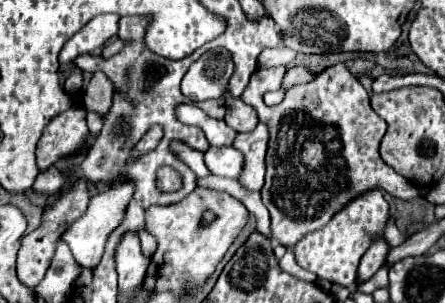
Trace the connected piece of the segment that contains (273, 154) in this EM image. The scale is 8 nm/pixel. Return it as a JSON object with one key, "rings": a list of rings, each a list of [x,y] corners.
{"rings":[[[343,63],[331,65],[315,73],[309,83],[293,85],[285,93],[285,99],[275,107],[267,107],[263,103],[261,89],[267,89],[267,69],[257,69],[257,73],[253,73],[241,99],[259,113],[259,121],[265,123],[269,129],[269,145],[265,155],[267,173],[261,197],[263,205],[271,213],[271,237],[275,241],[279,241],[285,247],[291,247],[293,241],[297,241],[297,237],[313,229],[321,229],[321,225],[325,225],[325,221],[329,221],[329,217],[333,217],[347,201],[375,187],[385,189],[387,193],[399,199],[421,197],[413,183],[393,173],[393,169],[389,169],[389,165],[381,161],[379,141],[385,135],[385,121],[371,109],[369,93]]]}

